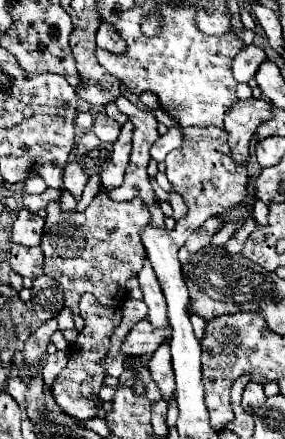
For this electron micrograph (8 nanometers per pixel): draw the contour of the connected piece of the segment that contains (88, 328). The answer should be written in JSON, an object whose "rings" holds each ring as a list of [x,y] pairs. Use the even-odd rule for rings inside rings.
{"rings":[[[91,293],[83,294],[79,307],[81,307],[81,315],[85,319],[85,327],[79,333],[77,341],[71,343],[69,363],[55,379],[53,395],[65,413],[73,413],[73,417],[77,417],[77,419],[91,419],[93,417],[91,413],[97,413],[99,391],[101,391],[103,381],[107,377],[107,373],[103,369],[103,359],[109,351],[109,341],[111,341],[113,329],[121,323],[122,310],[101,306]],[[95,399],[97,399],[97,407],[95,407]]]}

